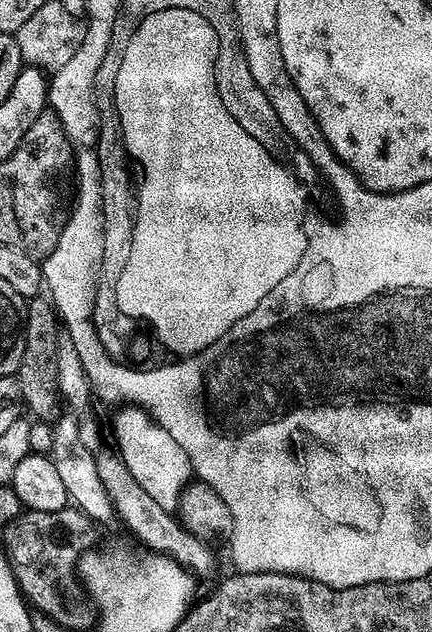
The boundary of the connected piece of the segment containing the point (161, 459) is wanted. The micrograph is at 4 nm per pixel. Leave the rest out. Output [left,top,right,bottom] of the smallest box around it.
[113,404,193,511]

